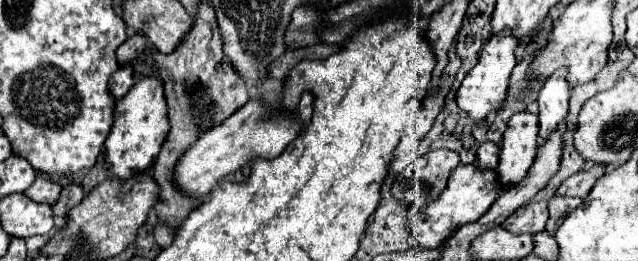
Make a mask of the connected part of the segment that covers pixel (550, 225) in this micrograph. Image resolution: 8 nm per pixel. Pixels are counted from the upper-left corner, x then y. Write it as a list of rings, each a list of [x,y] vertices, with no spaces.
[[[553,196],[549,200],[549,220],[547,220],[547,232],[553,236],[557,228],[563,224],[563,220],[569,216],[571,210],[575,210],[581,204],[579,198],[567,198],[567,196]]]

